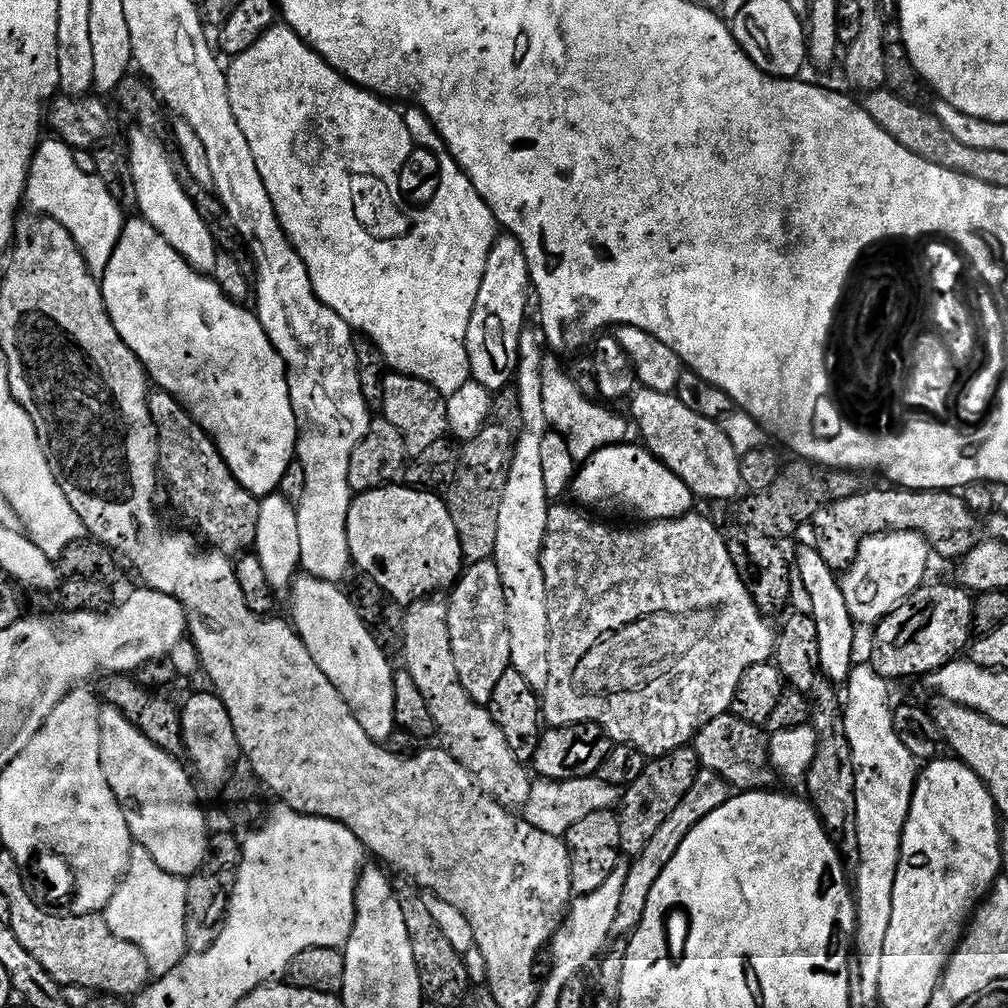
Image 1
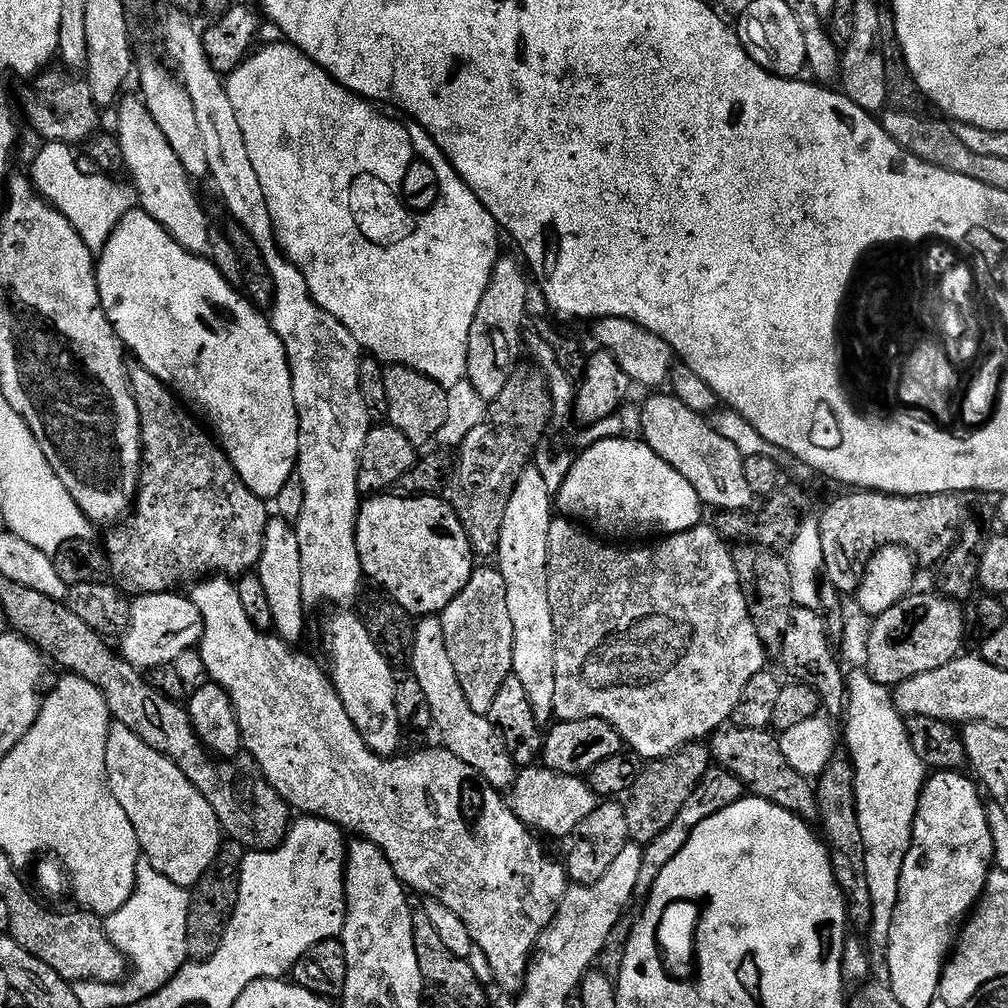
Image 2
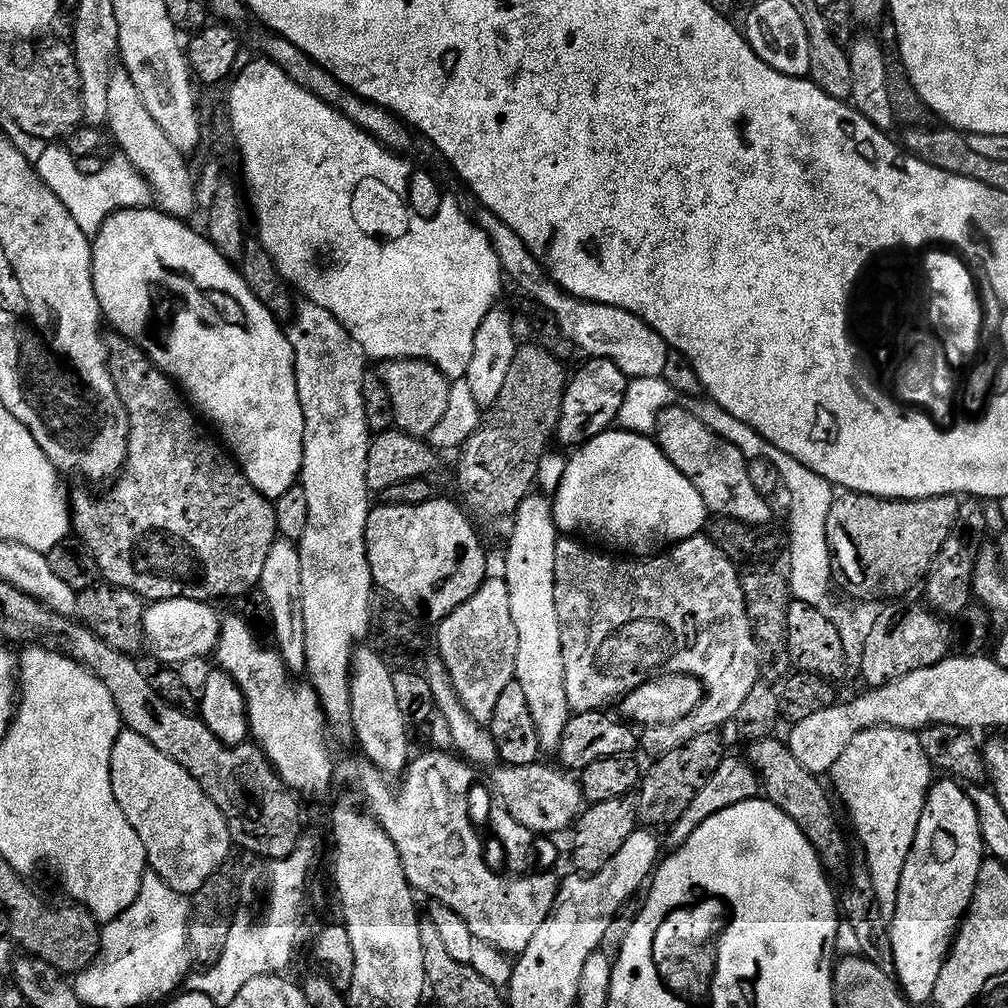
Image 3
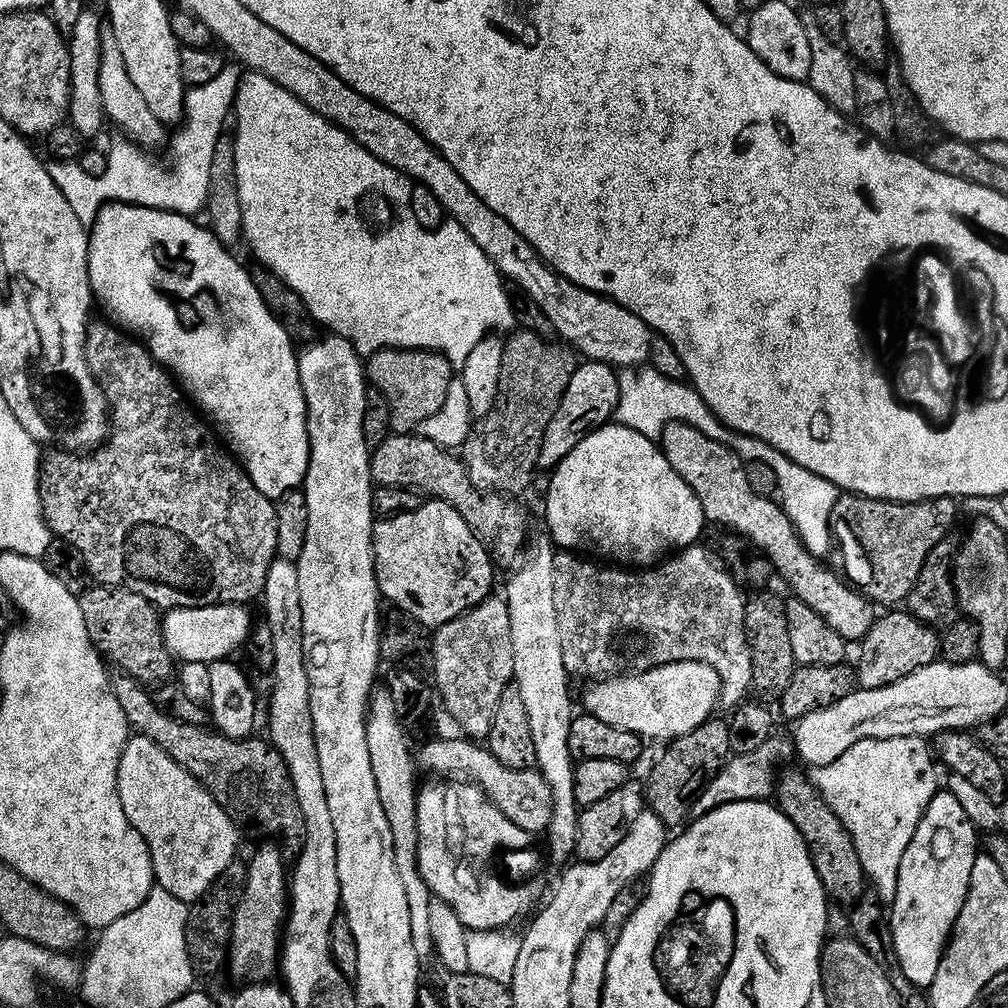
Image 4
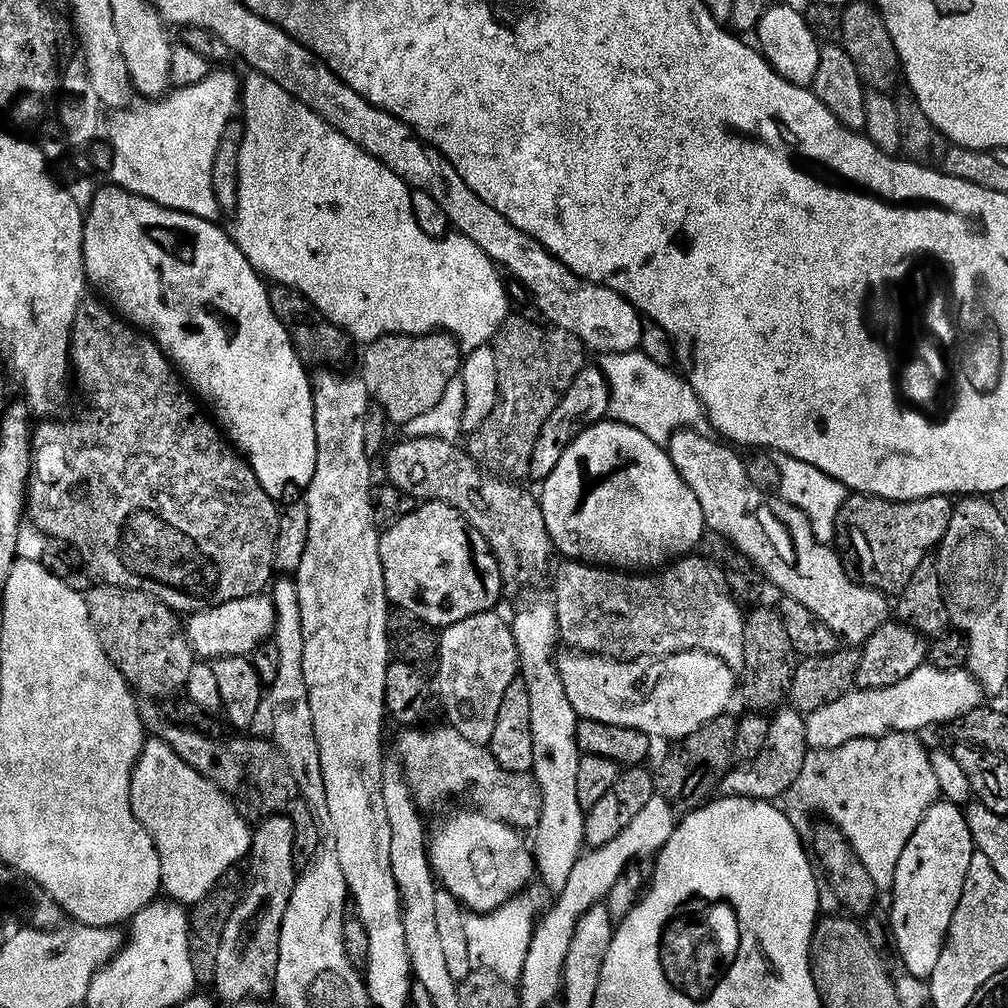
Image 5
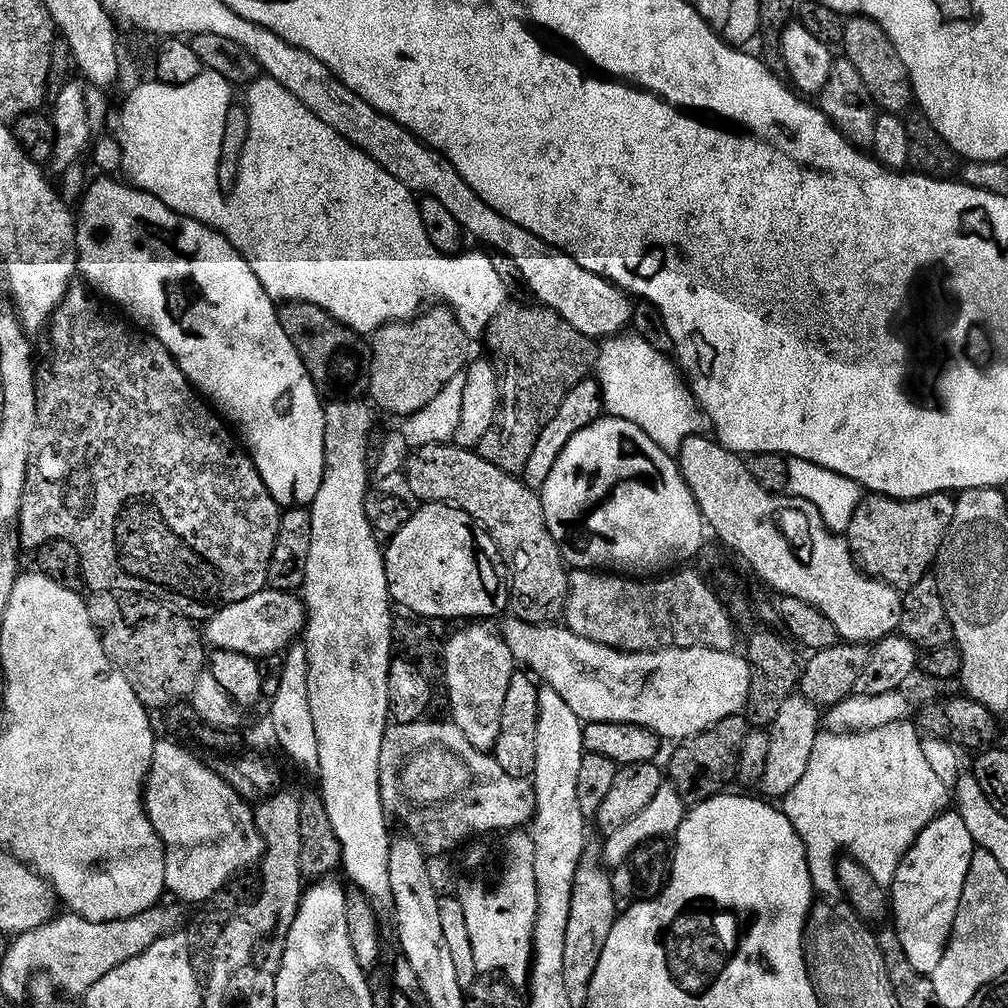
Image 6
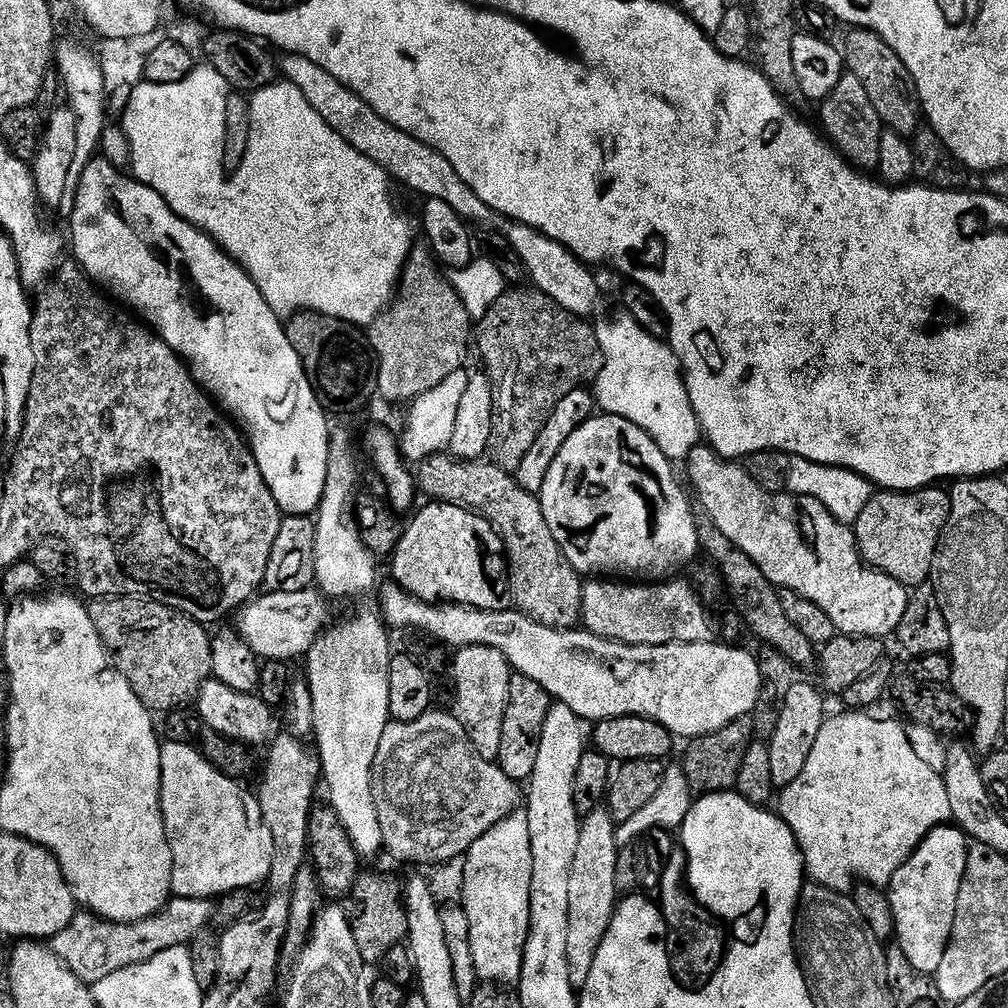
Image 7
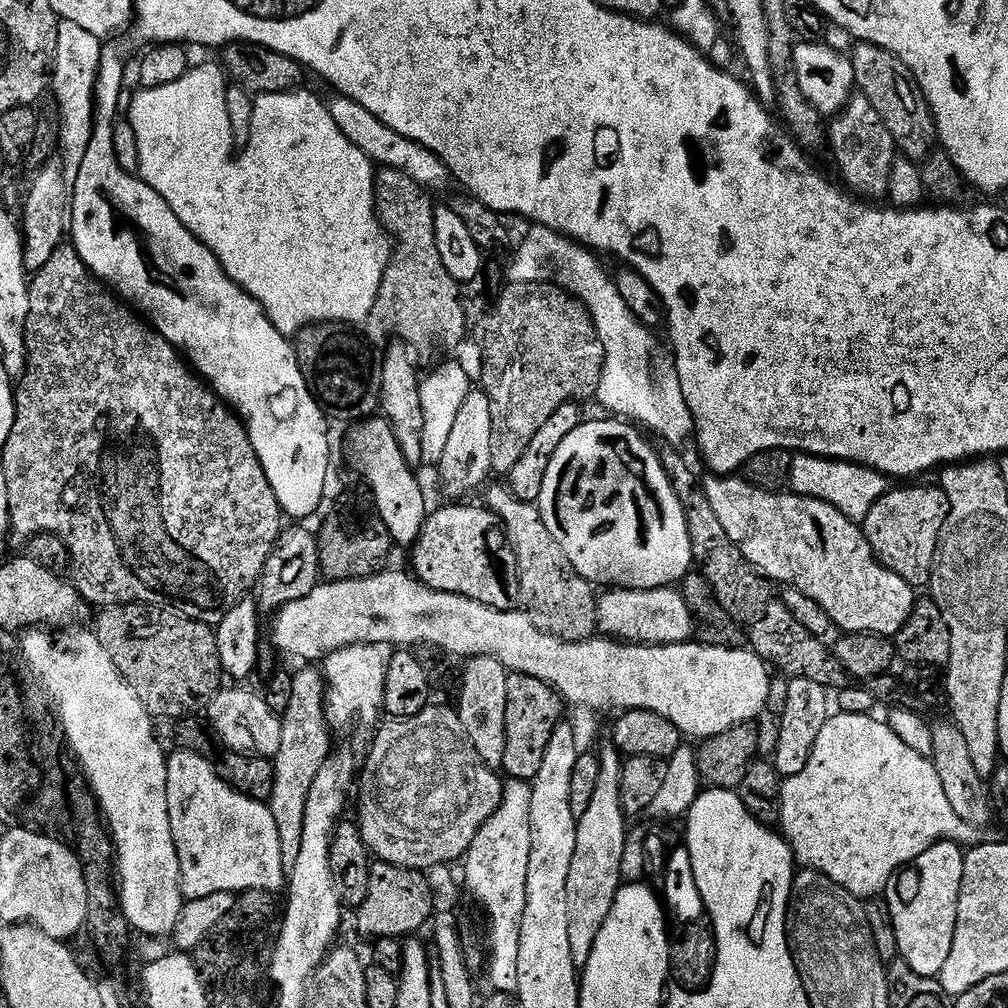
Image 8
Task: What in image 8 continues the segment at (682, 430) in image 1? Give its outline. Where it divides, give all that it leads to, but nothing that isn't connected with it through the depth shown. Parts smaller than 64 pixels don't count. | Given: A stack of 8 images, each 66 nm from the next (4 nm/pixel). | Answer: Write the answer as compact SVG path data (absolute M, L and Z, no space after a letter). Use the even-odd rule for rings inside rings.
M708 474L702 483L727 537L761 575L814 598L841 633L868 632L892 638L902 630L918 599L917 589L876 559L857 521L821 500L767 492L736 474Z

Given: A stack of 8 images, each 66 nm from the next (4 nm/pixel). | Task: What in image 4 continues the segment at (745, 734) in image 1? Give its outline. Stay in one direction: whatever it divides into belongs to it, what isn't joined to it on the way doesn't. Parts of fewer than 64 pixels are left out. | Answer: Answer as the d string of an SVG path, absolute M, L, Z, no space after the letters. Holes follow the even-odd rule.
M785 771L779 777L775 803L780 811L794 822L798 834L808 844L808 852L814 862L814 870L818 870L820 881L825 890L828 891L829 897L836 900L840 906L855 906L856 903L864 897L864 893L869 891L870 881L864 873L862 858L858 858L858 850L854 846L854 838L850 838L850 830L842 826L842 818L830 810L826 798L812 785L811 779L800 772Z

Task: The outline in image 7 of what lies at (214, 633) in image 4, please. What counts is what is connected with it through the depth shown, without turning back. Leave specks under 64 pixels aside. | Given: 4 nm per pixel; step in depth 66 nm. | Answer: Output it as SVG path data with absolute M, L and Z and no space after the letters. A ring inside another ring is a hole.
M303 588L297 592L270 592L260 594L239 609L238 631L250 650L261 661L279 660L293 662L307 657L316 637L325 631L328 620L328 604L319 591Z

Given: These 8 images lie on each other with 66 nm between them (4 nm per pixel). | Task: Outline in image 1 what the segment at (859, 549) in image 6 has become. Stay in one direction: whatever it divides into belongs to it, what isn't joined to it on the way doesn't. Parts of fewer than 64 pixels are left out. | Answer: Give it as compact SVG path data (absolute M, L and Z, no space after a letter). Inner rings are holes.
M887 488L888 490L865 490L856 496L843 499L842 502L830 503L820 508L813 516L814 526L813 545L822 556L822 560L835 572L843 572L849 567L860 547L861 542L868 536L875 536L882 532L916 532L929 543L937 554L946 560L963 558L981 539L982 533L976 529L978 518L971 512L957 493L950 490L915 492L912 489ZM832 520L837 520L843 528L842 532L832 535Z

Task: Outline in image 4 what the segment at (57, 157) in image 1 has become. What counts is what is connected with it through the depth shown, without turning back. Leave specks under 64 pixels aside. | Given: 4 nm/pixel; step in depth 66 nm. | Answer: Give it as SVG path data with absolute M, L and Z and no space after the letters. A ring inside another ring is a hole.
M219 76L214 78L214 82L206 82L206 86L192 88L187 93L185 110L180 133L173 135L170 140L172 148L172 172L168 168L159 168L151 160L149 153L141 148L139 144L132 143L127 138L120 138L113 148L108 152L108 165L106 174L102 178L94 178L80 169L76 162L56 162L49 167L50 178L66 194L66 202L70 202L70 207L74 214L78 214L78 222L86 226L91 226L96 220L96 216L104 208L105 204L137 204L140 208L159 208L166 212L176 212L179 216L189 218L199 217L206 209L208 195L210 194L210 164L214 157L215 144L225 131L224 123L228 120L228 111L232 108L232 84L228 78Z

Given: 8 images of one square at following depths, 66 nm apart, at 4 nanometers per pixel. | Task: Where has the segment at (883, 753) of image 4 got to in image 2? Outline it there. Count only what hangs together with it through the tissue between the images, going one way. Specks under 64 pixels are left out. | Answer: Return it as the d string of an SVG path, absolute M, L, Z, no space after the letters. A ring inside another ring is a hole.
M853 668L846 676L846 721L848 720L848 748L852 769L856 771L856 809L862 826L862 842L866 842L866 878L870 886L872 923L870 932L887 941L890 926L894 922L894 910L898 906L898 890L902 878L902 862L912 845L912 827L918 810L920 795L924 789L926 767L911 746L910 734L894 703L894 696L885 685L874 682L863 668Z

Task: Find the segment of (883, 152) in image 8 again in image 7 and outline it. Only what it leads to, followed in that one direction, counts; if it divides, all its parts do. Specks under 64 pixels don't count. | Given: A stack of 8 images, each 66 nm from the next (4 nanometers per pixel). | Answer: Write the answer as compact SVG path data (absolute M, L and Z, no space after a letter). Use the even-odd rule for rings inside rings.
M845 71L840 77L838 86L819 105L820 120L824 123L822 132L833 148L854 168L875 170L878 166L879 146L882 134L886 131L884 123L878 118L878 110L870 106L870 98L866 98L866 86L862 78L853 72Z

